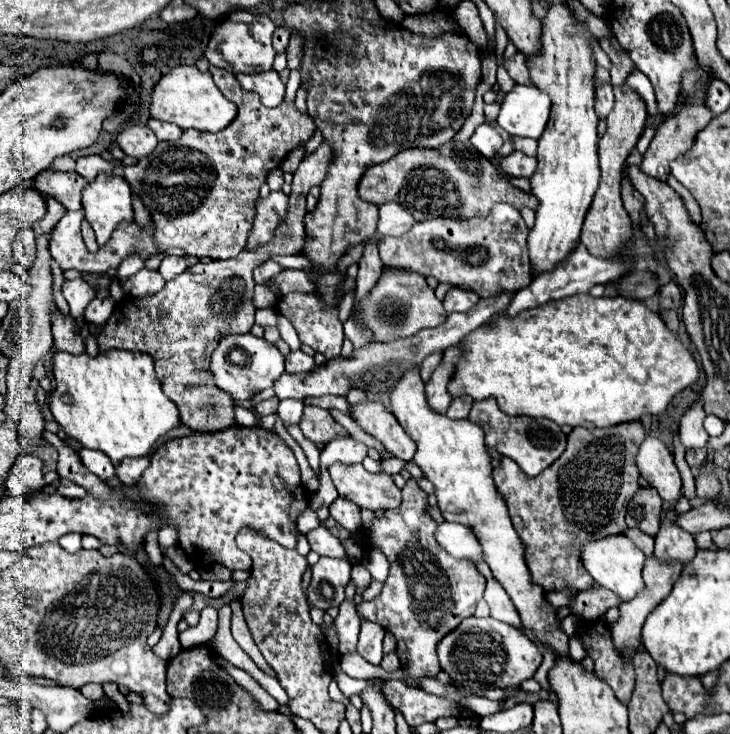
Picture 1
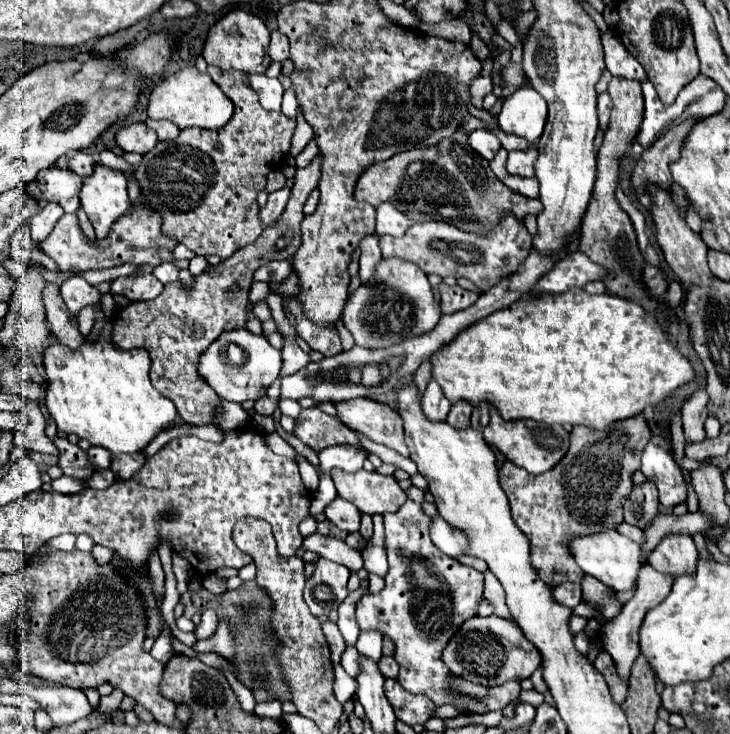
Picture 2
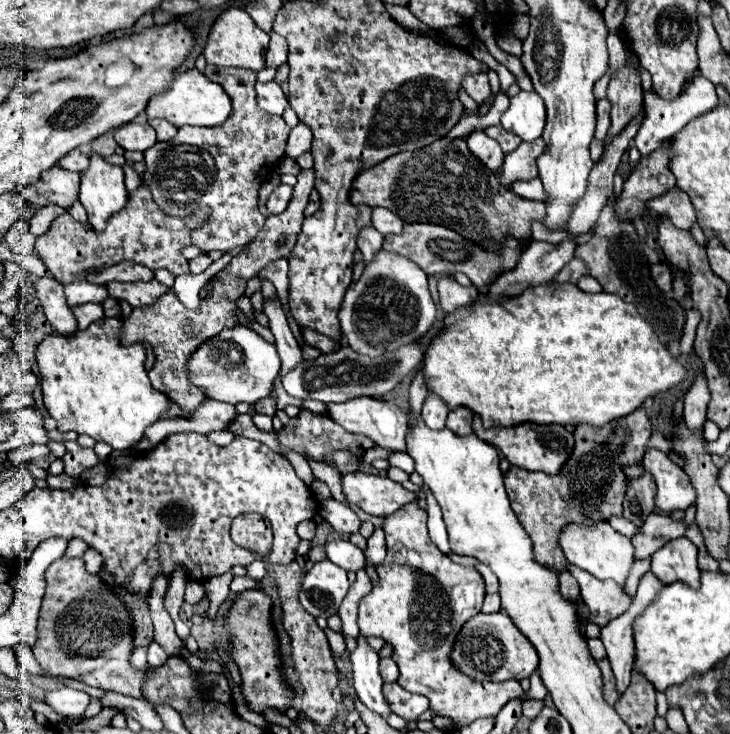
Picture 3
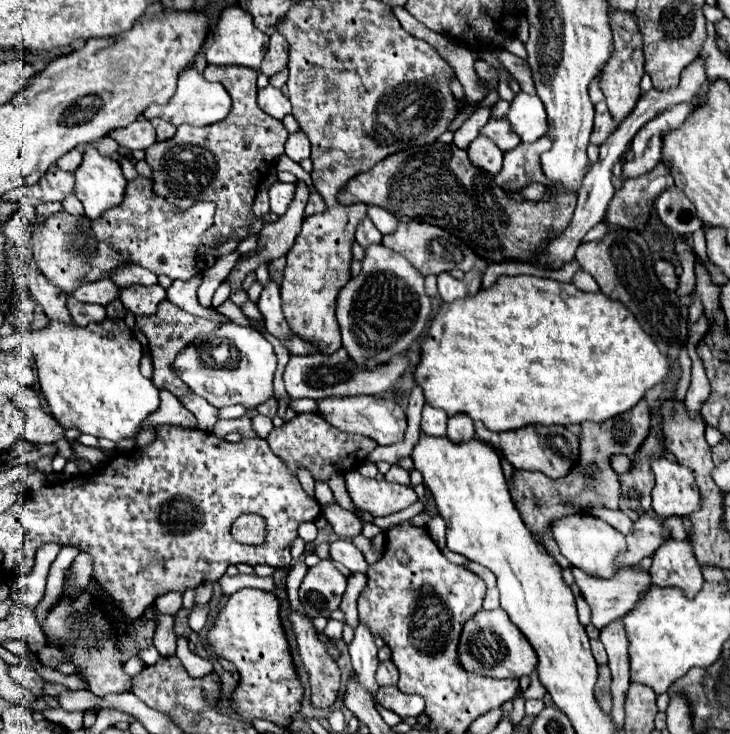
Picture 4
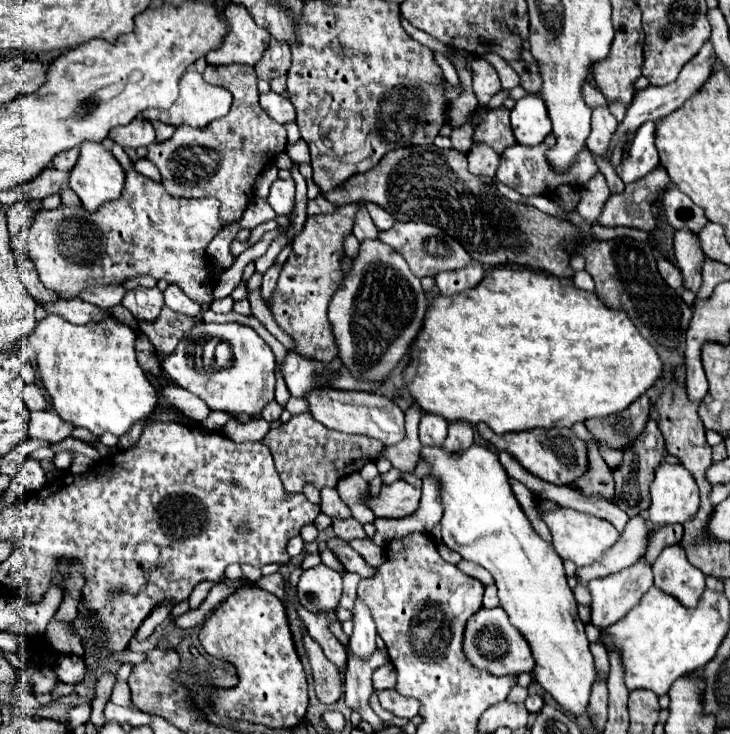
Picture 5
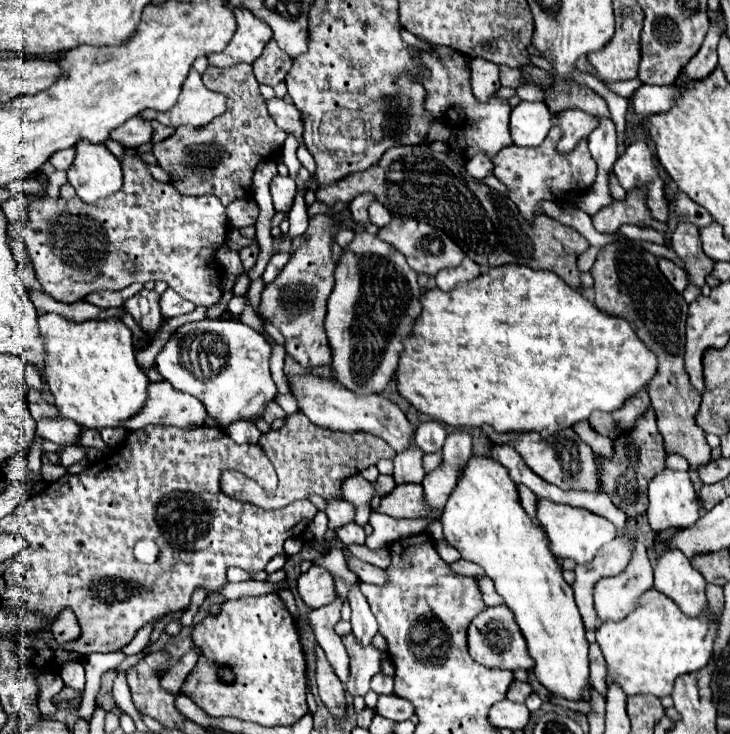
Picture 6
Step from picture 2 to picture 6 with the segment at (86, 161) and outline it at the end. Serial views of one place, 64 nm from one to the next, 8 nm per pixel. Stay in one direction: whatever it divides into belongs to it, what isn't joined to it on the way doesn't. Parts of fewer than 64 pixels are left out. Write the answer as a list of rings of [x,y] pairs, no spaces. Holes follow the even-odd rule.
[[[66,148],[64,152],[56,152],[50,156],[50,164],[58,170],[68,170],[74,160],[74,148]]]

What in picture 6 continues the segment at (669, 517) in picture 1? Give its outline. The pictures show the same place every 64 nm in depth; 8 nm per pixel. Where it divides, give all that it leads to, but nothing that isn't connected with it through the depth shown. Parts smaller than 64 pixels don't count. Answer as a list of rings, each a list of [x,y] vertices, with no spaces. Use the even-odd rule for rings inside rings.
[[[670,550],[654,566],[654,588],[666,594],[686,616],[700,616],[706,608],[706,582],[680,550]]]

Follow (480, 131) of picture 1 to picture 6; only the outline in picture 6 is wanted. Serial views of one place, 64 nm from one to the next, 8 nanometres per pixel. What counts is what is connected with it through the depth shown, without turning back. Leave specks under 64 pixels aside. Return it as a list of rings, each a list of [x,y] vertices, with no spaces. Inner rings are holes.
[[[480,154],[480,156],[476,156],[476,158],[472,158],[472,160],[466,162],[466,170],[476,180],[482,180],[482,178],[486,178],[486,176],[492,174],[492,160],[488,156]]]

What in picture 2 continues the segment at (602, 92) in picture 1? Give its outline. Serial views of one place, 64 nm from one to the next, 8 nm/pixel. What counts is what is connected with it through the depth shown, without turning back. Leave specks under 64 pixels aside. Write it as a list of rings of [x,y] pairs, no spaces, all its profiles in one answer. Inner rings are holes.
[[[604,92],[598,96],[598,118],[600,118],[600,128],[606,132],[608,128],[608,118],[610,118],[610,108],[612,108],[612,100],[610,96]]]

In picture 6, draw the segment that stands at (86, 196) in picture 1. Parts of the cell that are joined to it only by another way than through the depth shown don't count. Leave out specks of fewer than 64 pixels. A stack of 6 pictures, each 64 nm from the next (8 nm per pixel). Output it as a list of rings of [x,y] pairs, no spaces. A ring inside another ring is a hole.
[[[80,140],[74,148],[76,158],[68,170],[68,182],[84,202],[92,204],[122,188],[120,160],[104,144]]]

